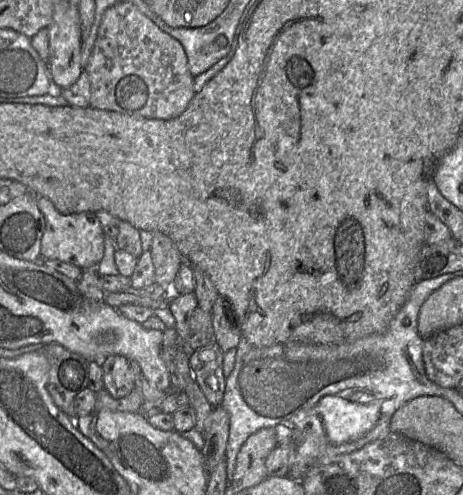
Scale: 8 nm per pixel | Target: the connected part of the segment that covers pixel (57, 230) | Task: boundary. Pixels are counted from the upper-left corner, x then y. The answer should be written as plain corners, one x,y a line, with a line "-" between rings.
37,196
37,204
45,220
41,259
57,259
83,270
99,265
104,255
104,232
95,212
63,214
45,196

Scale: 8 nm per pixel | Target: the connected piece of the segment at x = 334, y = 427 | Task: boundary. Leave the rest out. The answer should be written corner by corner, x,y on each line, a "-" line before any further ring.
324,396
316,405
328,440
333,444
354,441
372,429
379,419
375,404
349,401
339,396

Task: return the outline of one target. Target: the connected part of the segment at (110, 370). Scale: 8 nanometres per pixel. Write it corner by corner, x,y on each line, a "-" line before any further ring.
112,355
101,361
104,388
114,398
122,398
135,389
133,371
129,360
121,355

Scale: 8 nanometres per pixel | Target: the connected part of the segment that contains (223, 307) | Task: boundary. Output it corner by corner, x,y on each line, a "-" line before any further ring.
218,296
213,304
212,325
215,334
215,343
225,353
238,346
241,332
238,327
230,302
222,296

